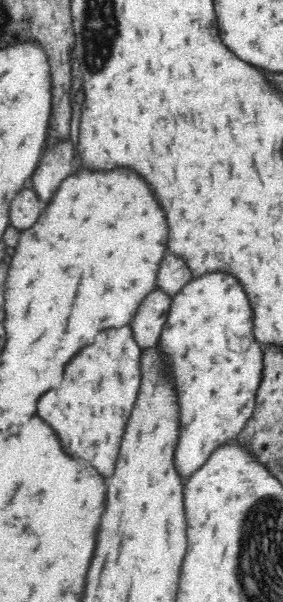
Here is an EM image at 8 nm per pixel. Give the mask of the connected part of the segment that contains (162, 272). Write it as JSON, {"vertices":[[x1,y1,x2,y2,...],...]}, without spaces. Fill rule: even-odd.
{"vertices":[[166,256,158,270,156,286,166,292,168,296,176,296,188,282,190,282,190,270,186,268,186,262,178,256]]}

